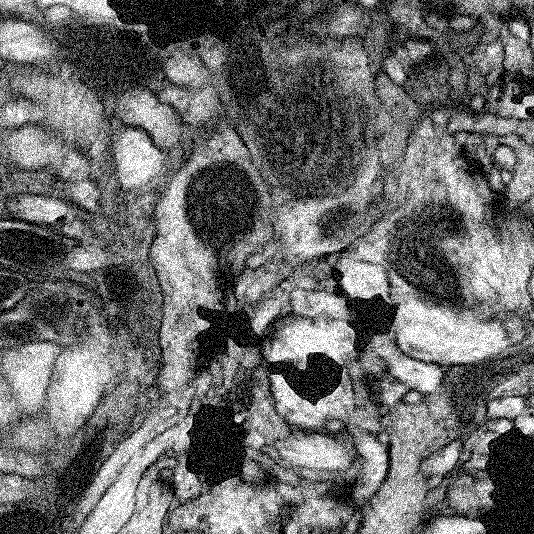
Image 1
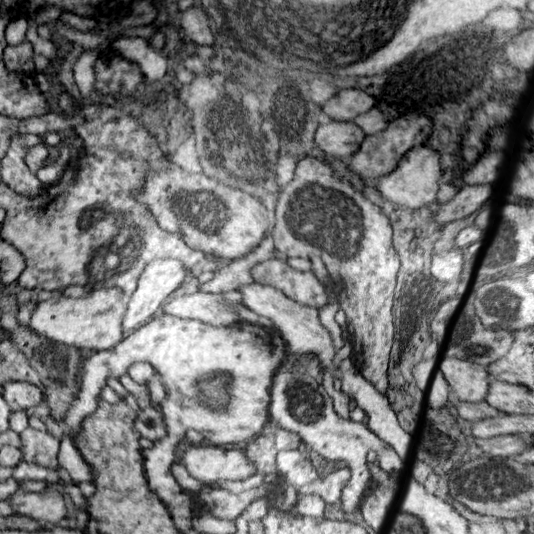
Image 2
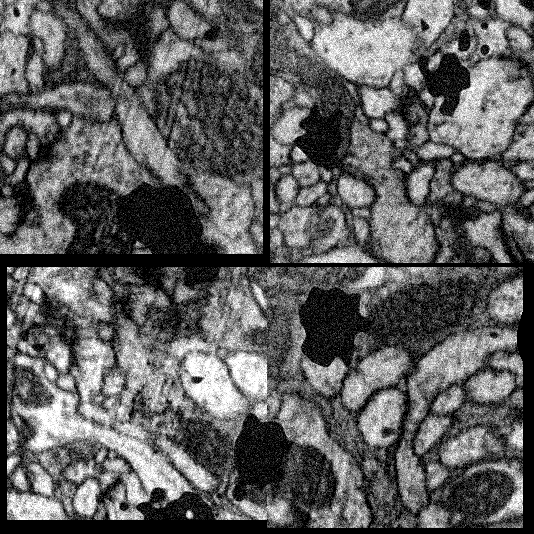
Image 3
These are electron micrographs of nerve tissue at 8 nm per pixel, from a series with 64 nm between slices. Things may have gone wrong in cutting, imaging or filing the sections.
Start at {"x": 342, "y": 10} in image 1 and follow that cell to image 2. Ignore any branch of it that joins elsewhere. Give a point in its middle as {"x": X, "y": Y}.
{"x": 196, "y": 28}

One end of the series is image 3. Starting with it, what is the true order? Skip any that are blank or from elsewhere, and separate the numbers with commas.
3, 1, 2

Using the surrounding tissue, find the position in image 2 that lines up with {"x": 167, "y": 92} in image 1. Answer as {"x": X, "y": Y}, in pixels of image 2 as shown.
{"x": 377, "y": 119}

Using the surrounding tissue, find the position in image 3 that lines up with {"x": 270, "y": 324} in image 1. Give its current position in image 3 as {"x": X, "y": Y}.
{"x": 519, "y": 63}

